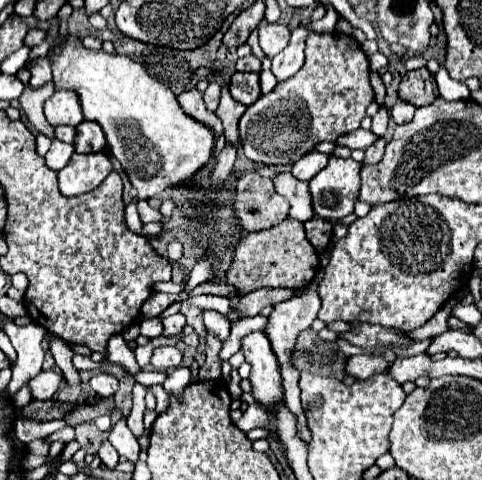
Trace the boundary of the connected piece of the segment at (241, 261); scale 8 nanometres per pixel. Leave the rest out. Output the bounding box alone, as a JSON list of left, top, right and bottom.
[226,220,320,294]

